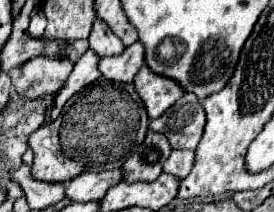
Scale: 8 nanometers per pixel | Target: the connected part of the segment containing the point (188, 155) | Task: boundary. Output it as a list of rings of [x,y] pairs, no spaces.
[[[172,150],[170,158],[164,162],[164,172],[176,176],[176,178],[186,178],[190,174],[194,164],[194,152],[190,150]]]

